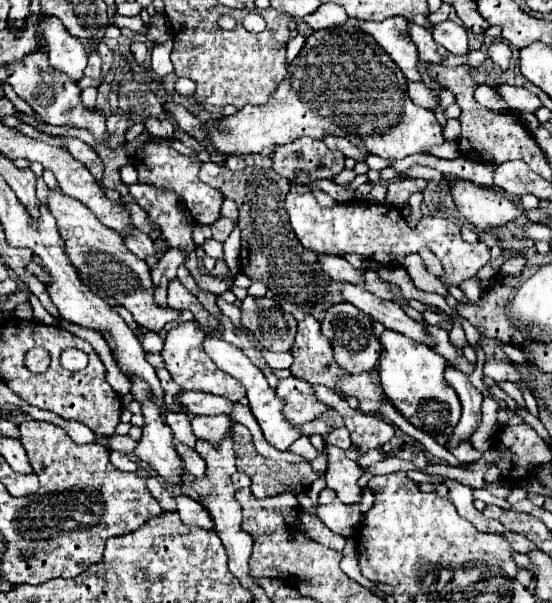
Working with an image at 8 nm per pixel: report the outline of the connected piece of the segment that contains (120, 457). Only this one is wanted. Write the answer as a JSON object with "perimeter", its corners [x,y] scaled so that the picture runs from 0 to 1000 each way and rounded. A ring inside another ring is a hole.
{"perimeter":[[[199,750],[199,766],[221,783],[243,783],[250,776],[250,769],[239,766],[225,750]]]}

